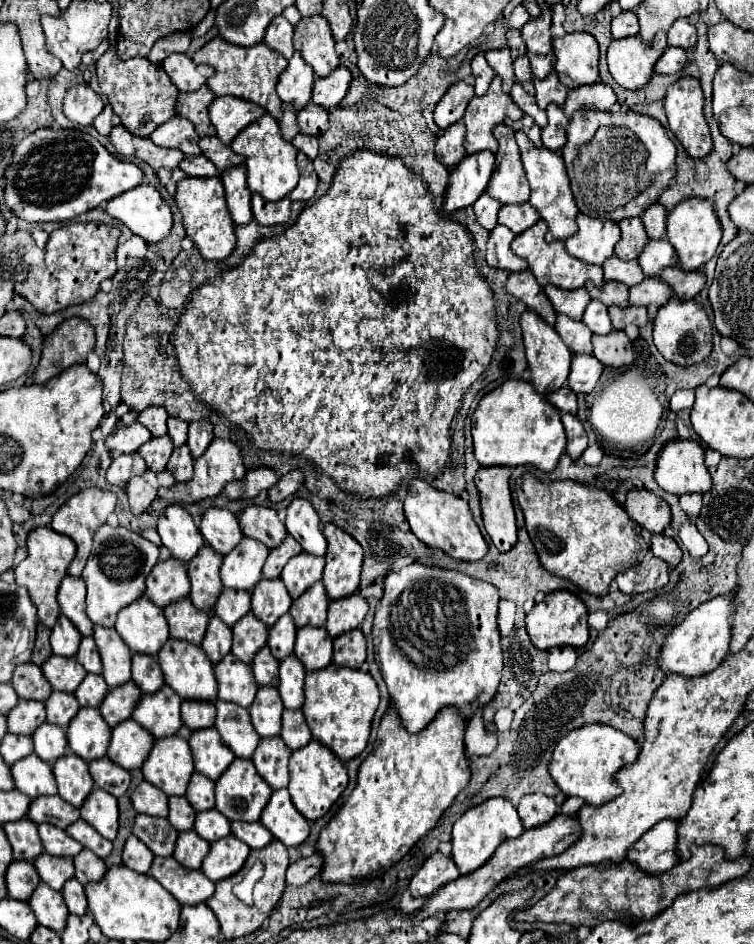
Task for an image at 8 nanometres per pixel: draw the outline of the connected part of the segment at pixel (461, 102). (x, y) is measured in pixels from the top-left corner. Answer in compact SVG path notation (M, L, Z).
M465 81L451 85L433 111L433 119L435 119L437 127L447 129L449 125L461 121L471 99L473 99L473 87L471 85L467 85Z

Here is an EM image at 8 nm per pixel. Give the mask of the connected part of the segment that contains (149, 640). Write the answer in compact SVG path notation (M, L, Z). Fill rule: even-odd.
M145 595L119 611L115 629L133 653L157 655L169 639L163 609L159 609Z

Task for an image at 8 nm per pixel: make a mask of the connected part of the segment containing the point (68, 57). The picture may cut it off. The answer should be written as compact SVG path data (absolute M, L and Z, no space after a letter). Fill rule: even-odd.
M71 1L69 9L63 11L59 17L43 15L41 25L47 39L47 49L55 57L61 59L63 67L73 71L81 63L81 55L93 51L107 35L107 25L111 19L111 5L109 3L95 3L95 1Z

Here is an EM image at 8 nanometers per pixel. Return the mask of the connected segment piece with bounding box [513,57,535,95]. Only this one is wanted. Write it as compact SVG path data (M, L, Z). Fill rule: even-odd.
M519 57L513 61L513 71L515 71L515 79L533 95L535 89L533 89L533 75L531 75L531 69L529 69L529 59L527 57Z

